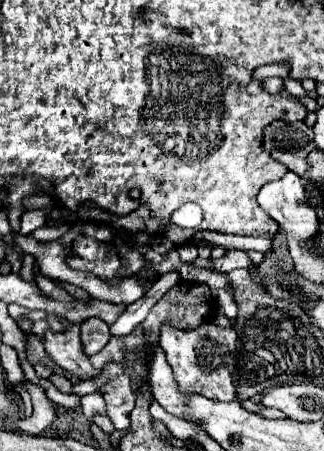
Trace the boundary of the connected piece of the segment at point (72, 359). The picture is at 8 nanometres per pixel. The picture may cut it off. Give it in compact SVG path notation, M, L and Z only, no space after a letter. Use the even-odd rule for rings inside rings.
M74 324L66 332L46 332L42 336L42 344L44 344L48 356L58 366L80 376L82 380L88 380L88 378L96 376L100 370L92 368L88 356L84 354L84 344L80 340L80 326L82 324Z

